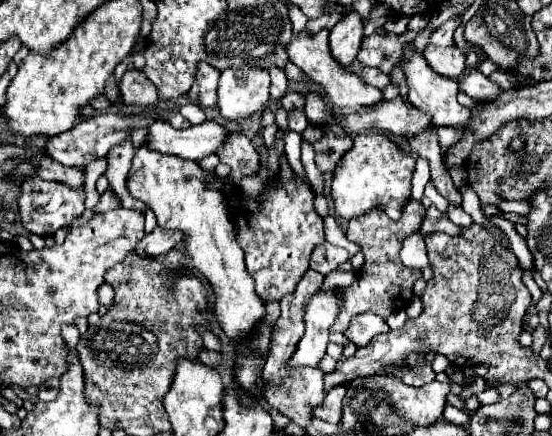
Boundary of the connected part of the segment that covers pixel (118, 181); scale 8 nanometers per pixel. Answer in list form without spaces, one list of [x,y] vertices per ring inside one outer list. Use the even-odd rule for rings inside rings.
[[[131,133],[119,143],[115,145],[109,153],[107,153],[107,171],[105,171],[105,177],[109,179],[109,187],[119,195],[121,199],[121,205],[123,207],[129,207],[129,209],[137,209],[137,211],[145,211],[147,205],[135,197],[131,197],[127,193],[127,187],[125,187],[125,181],[127,181],[127,173],[131,169],[131,157],[135,153],[135,147],[133,147],[133,141],[131,141]]]

